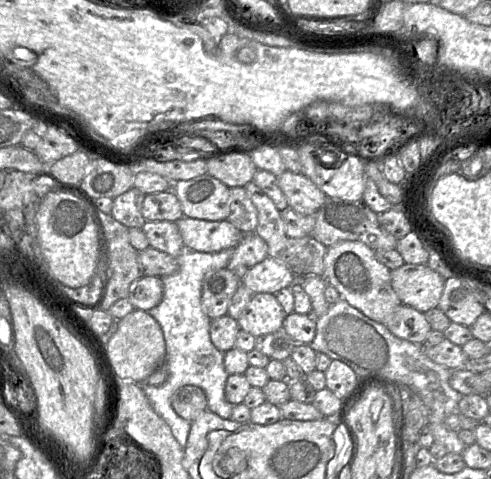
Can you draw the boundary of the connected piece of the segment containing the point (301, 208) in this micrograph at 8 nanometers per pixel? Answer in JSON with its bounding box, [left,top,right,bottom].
[277,170,327,215]

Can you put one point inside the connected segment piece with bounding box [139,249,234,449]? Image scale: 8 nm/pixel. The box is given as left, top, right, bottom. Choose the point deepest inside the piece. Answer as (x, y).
(191, 358)

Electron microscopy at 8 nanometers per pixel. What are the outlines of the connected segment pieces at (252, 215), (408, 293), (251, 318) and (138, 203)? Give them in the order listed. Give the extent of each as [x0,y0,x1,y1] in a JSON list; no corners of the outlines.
[[227,187,258,234],[391,263,445,313],[236,293,287,337],[111,187,146,229]]

